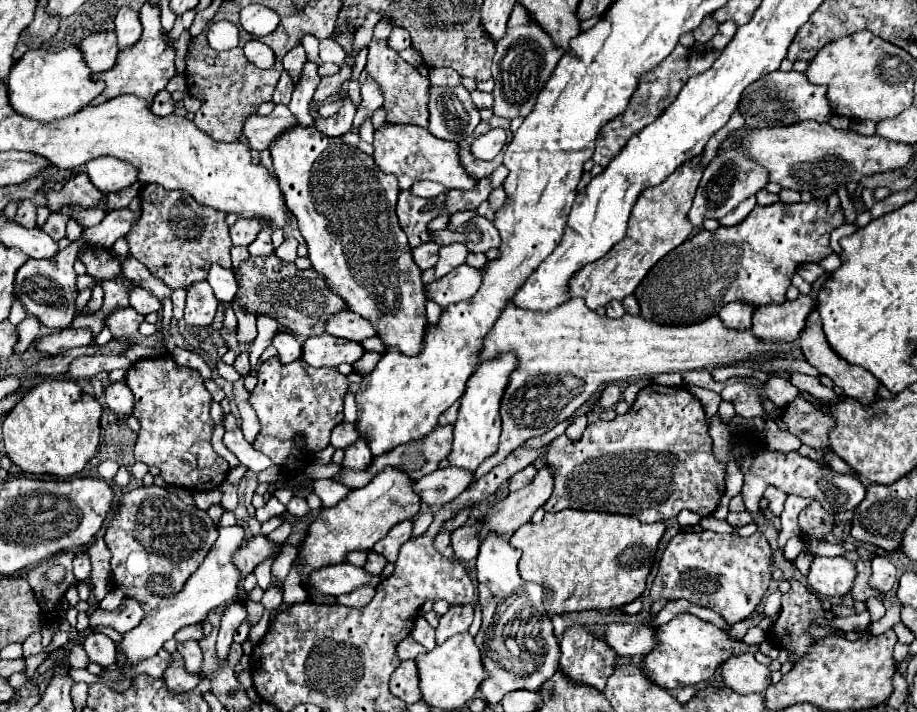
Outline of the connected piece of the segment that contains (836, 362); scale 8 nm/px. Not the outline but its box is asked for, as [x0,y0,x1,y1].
[799,324,877,404]

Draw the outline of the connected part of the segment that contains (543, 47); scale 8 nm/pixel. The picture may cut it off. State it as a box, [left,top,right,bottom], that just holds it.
[491,8,563,120]

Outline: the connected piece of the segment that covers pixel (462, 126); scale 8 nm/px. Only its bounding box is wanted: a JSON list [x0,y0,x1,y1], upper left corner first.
[429,86,479,140]

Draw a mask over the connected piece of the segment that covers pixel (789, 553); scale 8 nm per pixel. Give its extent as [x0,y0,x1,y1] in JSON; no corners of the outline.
[785,536,803,560]

